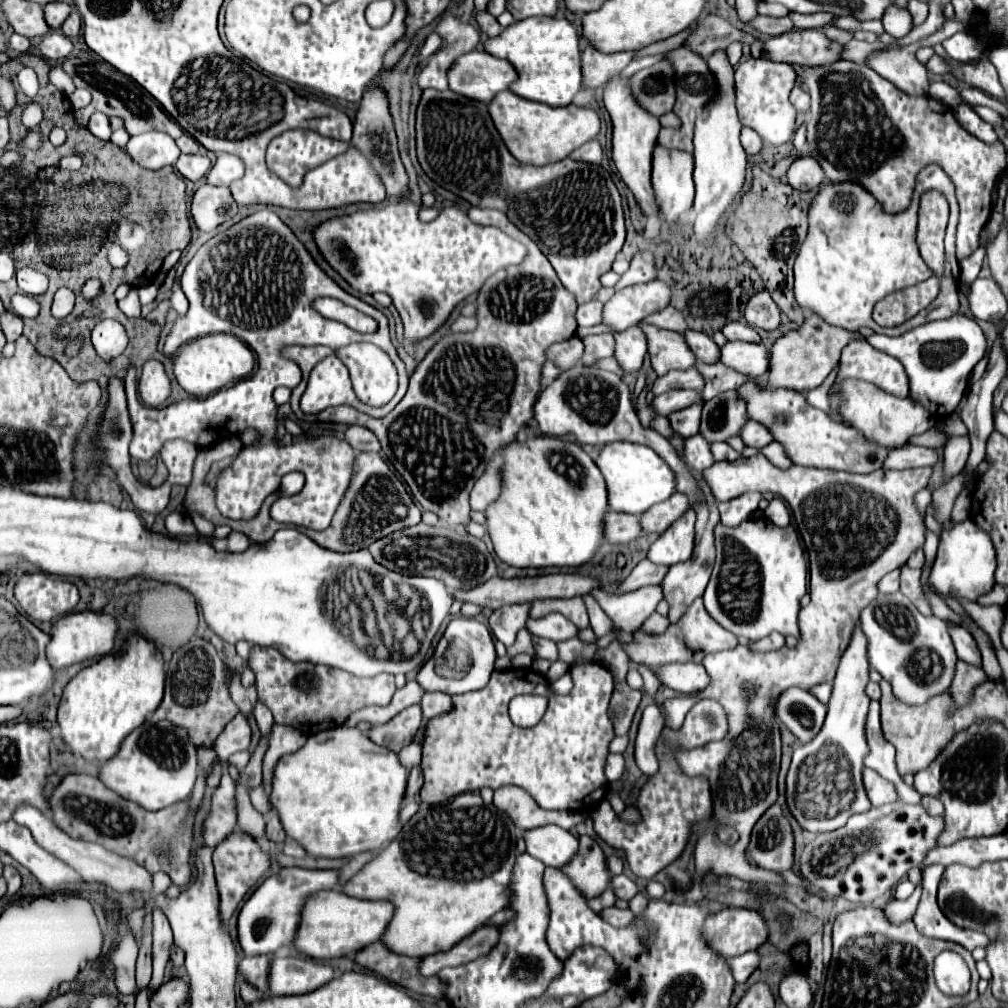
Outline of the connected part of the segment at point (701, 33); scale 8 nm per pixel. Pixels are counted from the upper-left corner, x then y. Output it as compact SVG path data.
M705 15L699 19L699 27L697 31L685 41L685 45L689 49L693 49L695 53L699 53L701 57L709 59L715 51L727 49L733 41L739 41L741 45L753 45L755 43L755 35L737 29L735 25L731 25L727 19L723 17L715 17L715 15Z

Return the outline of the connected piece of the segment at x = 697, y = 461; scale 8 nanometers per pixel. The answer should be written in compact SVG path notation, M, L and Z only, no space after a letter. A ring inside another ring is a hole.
M693 435L693 437L685 439L685 459L697 471L703 471L715 463L713 453L709 451L709 445L711 443L703 435Z

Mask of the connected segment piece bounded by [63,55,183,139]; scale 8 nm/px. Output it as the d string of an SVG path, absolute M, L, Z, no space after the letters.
M93 55L67 57L63 61L63 69L73 77L77 87L83 87L83 89L91 91L91 95L93 95L91 107L93 109L103 111L109 117L113 117L113 115L123 117L125 119L125 129L127 129L129 135L139 135L139 133L145 133L145 131L163 131L163 133L171 135L173 139L179 139L183 135L181 125L175 123L163 111L163 107L143 87L139 87L139 83L135 83L131 77L123 75L115 67L111 67L103 61L99 63L99 57L93 57Z

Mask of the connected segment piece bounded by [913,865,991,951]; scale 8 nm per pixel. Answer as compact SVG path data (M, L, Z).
M931 865L923 871L923 895L921 895L919 907L913 915L913 923L927 937L955 941L955 943L961 943L969 951L973 951L977 945L981 945L981 947L991 945L989 935L957 927L939 909L939 905L937 905L937 885L941 881L943 871L945 871L945 867L941 867L941 865Z

